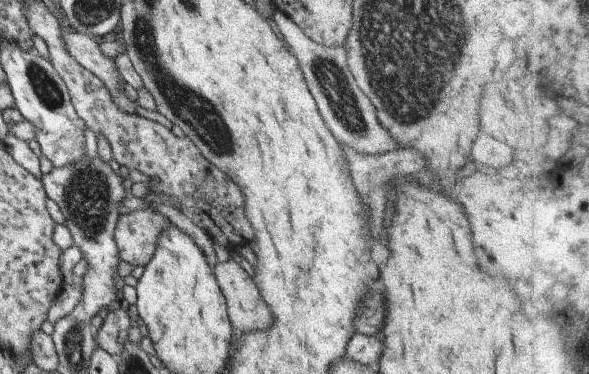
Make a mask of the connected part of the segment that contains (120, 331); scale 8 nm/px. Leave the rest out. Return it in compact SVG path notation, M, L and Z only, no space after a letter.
M118 302L110 308L110 311L102 319L100 327L95 329L94 340L97 347L111 355L120 355L127 339L129 319L125 306Z

